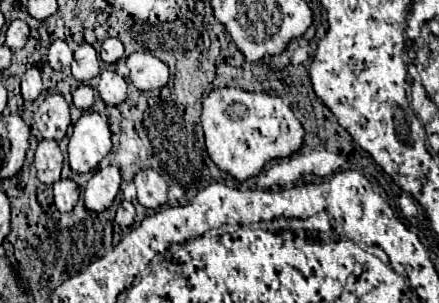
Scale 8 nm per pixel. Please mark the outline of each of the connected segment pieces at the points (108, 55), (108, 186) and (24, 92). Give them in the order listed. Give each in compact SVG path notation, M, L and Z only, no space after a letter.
M107 38L101 44L101 60L107 64L115 64L121 58L123 58L123 44L119 42L119 38Z
M115 166L99 168L83 192L85 208L91 212L107 210L113 204L115 196L119 194L119 182L121 182L119 168Z
M29 68L23 78L21 78L21 96L27 102L33 102L41 96L43 84L41 84L41 74L37 68Z

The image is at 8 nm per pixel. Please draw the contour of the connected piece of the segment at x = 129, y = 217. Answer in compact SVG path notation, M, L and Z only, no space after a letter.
M123 200L117 208L117 216L115 216L115 222L121 226L121 228L129 228L135 220L135 208L129 200Z

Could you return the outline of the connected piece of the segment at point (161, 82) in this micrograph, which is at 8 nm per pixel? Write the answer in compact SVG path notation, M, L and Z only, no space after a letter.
M135 52L127 58L129 80L137 90L163 88L169 80L169 68L155 56L145 52Z

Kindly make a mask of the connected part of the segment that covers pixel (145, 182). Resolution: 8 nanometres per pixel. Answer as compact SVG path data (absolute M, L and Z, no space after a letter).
M143 168L133 182L137 188L137 202L141 206L155 210L167 202L167 182L155 170Z

